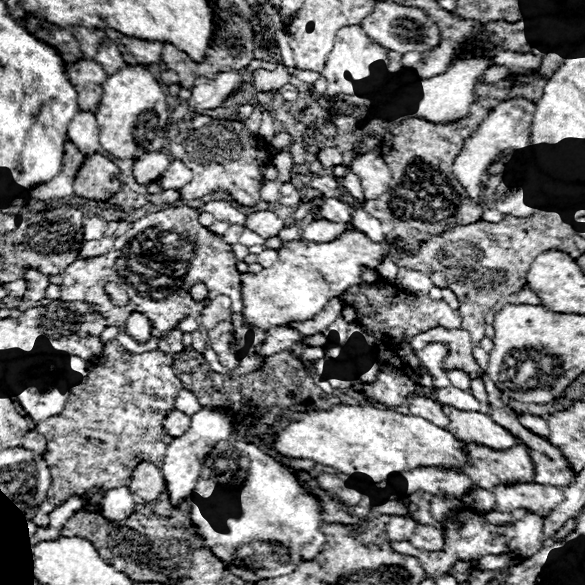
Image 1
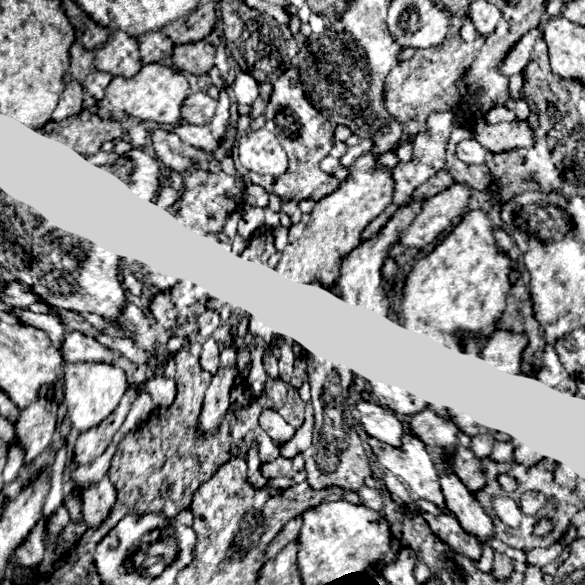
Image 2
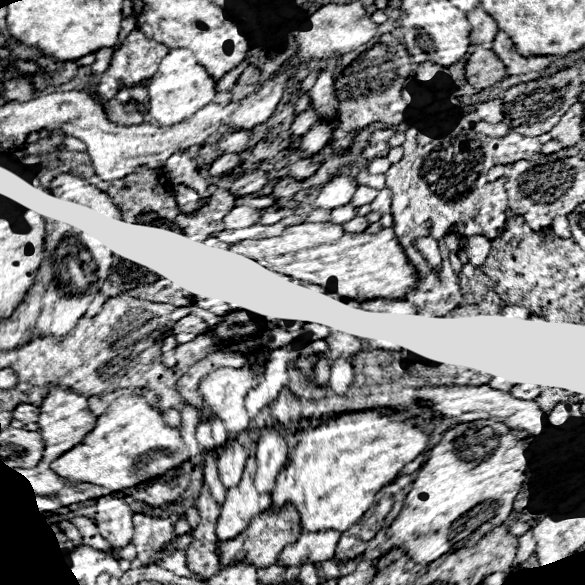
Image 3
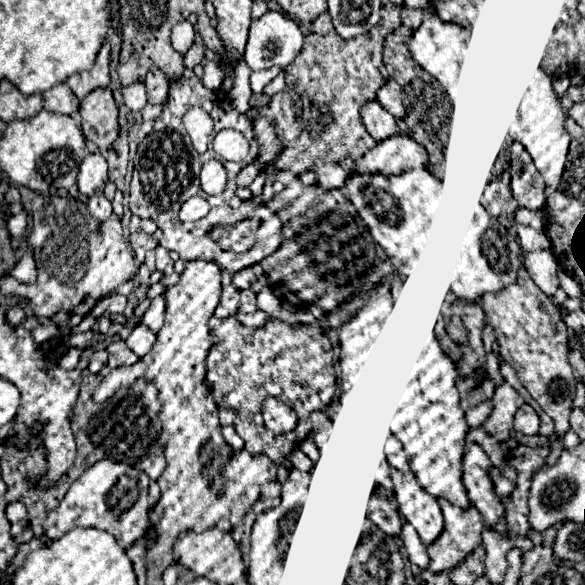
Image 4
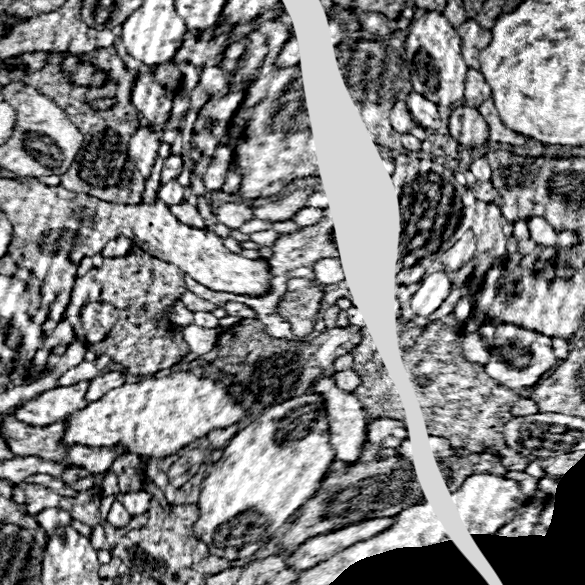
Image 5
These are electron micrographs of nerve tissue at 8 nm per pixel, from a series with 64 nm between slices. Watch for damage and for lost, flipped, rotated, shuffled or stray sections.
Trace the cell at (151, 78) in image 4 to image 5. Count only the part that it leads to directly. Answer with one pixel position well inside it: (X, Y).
(487, 194)

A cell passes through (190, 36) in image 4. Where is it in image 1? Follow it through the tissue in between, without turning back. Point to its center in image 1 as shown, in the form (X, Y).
(17, 289)

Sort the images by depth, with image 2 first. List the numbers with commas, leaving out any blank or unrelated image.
2, 3, 1, 5, 4

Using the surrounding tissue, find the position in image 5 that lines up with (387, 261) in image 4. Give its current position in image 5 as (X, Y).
(246, 423)

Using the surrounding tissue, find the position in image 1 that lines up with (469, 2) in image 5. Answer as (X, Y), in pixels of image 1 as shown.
(93, 43)

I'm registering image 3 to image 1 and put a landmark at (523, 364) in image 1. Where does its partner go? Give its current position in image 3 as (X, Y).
(152, 461)

